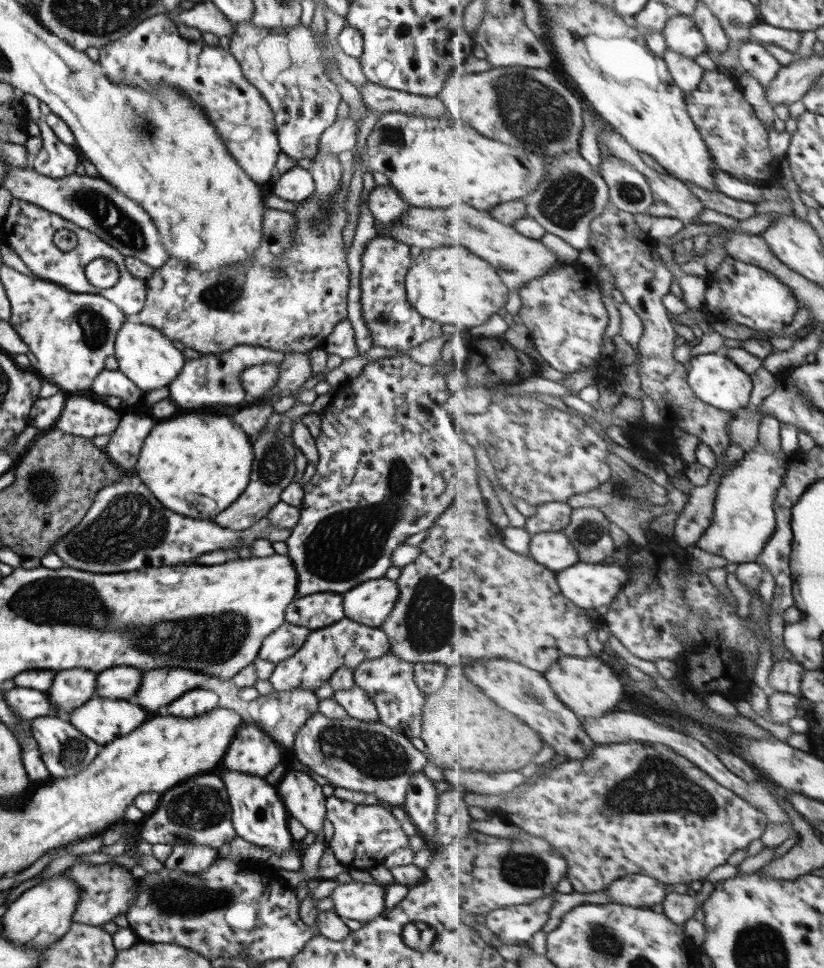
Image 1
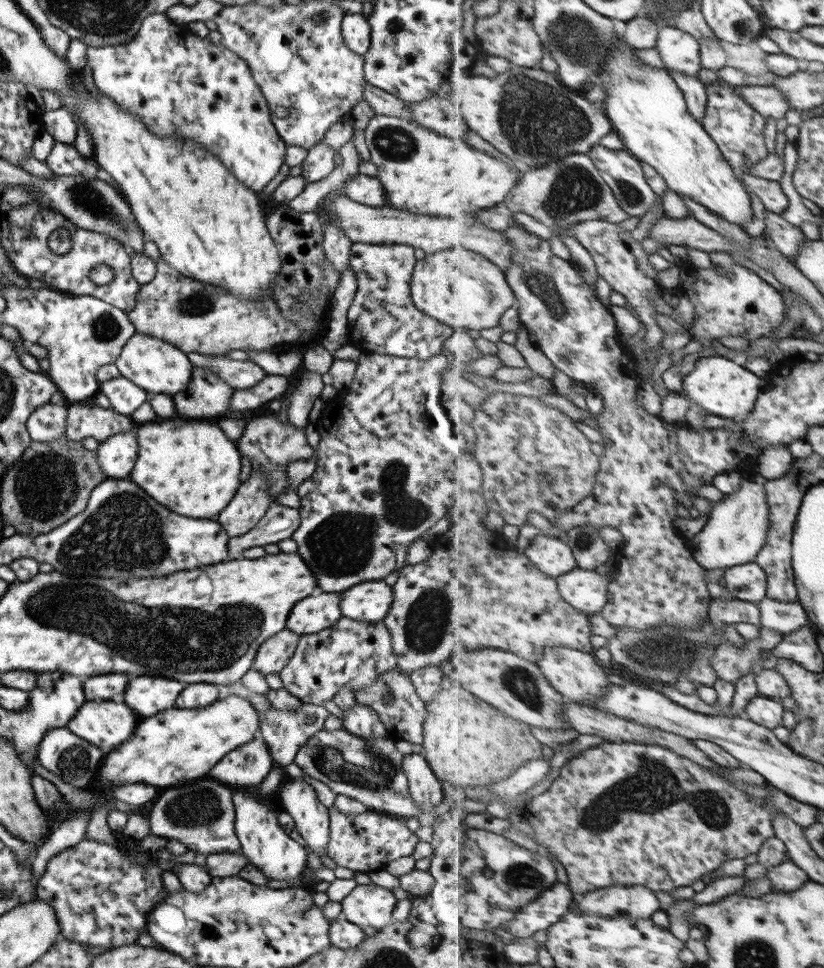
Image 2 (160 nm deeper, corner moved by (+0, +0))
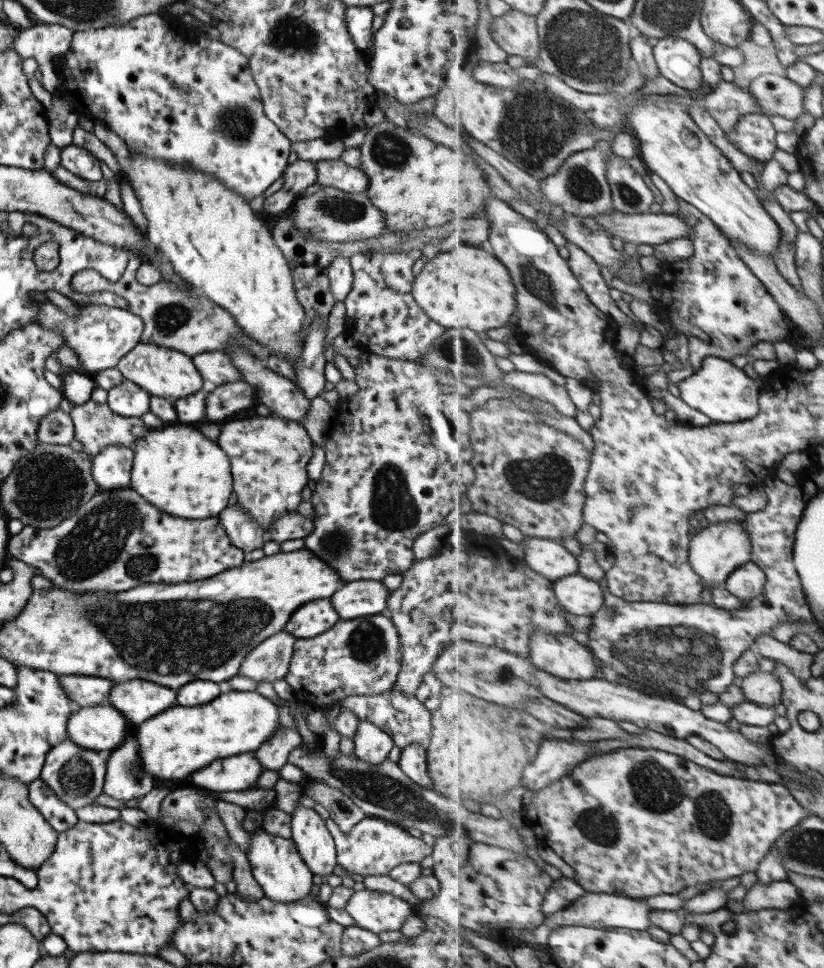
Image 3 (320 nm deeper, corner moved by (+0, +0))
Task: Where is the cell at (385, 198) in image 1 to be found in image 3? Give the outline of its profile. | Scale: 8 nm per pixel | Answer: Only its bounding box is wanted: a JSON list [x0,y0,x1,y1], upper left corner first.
[314,159,368,194]

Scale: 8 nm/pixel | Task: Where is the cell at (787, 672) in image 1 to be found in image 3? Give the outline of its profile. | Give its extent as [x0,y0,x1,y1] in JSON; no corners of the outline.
[738,669,784,706]

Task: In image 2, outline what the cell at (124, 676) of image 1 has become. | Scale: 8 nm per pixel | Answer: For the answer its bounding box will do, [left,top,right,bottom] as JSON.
[82,674,128,701]

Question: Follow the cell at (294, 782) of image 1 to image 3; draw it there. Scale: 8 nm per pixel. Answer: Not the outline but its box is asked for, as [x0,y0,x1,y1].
[290,797,336,883]

